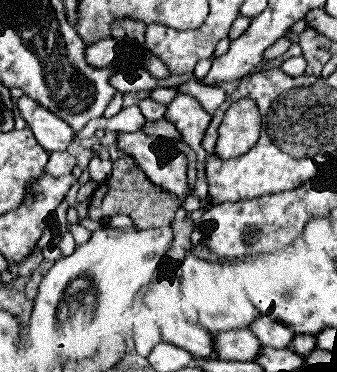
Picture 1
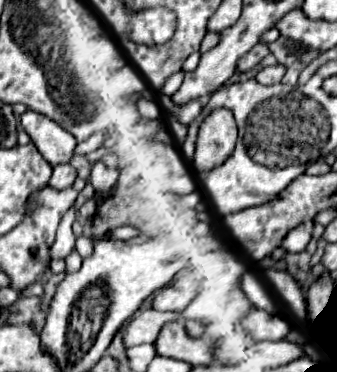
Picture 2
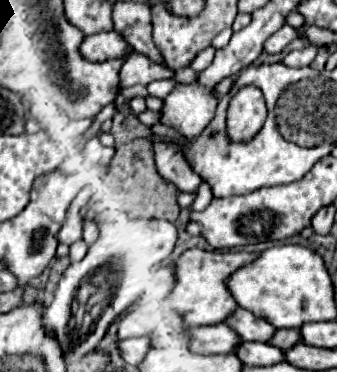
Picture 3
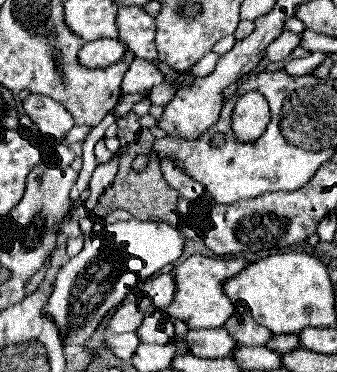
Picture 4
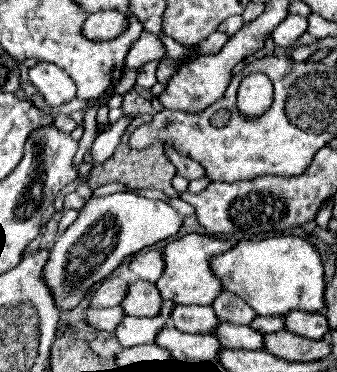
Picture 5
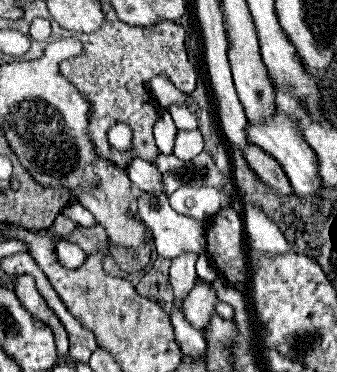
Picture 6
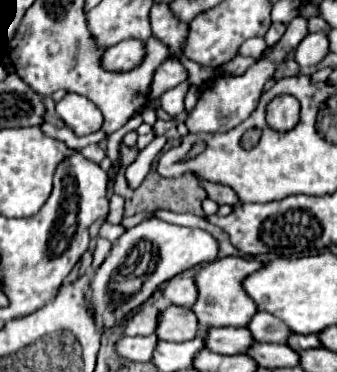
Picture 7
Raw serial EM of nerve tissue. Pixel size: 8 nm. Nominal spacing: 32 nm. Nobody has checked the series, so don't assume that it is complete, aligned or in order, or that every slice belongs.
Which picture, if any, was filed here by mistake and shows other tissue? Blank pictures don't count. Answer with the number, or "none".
6

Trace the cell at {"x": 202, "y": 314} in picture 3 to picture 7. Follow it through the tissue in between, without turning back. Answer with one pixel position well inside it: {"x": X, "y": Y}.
{"x": 222, "y": 303}

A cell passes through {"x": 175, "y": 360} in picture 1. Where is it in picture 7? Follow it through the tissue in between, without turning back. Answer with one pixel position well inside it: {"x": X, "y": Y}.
{"x": 170, "y": 358}

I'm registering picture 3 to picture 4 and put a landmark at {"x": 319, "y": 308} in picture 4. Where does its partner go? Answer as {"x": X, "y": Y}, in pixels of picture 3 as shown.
{"x": 316, "y": 302}

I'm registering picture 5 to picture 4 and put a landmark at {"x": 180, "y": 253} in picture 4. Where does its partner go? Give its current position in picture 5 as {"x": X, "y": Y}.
{"x": 175, "y": 229}

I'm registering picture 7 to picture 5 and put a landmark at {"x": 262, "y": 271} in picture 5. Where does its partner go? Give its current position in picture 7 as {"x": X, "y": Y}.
{"x": 299, "y": 290}

